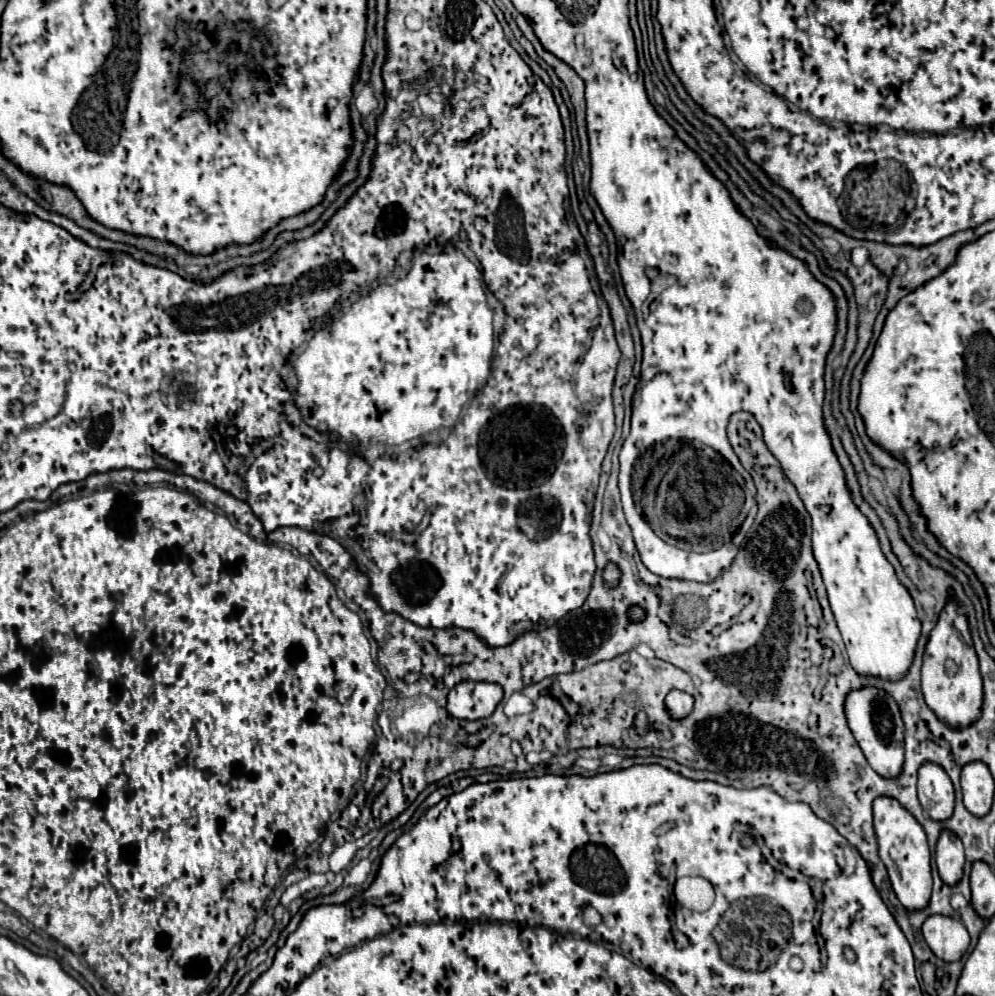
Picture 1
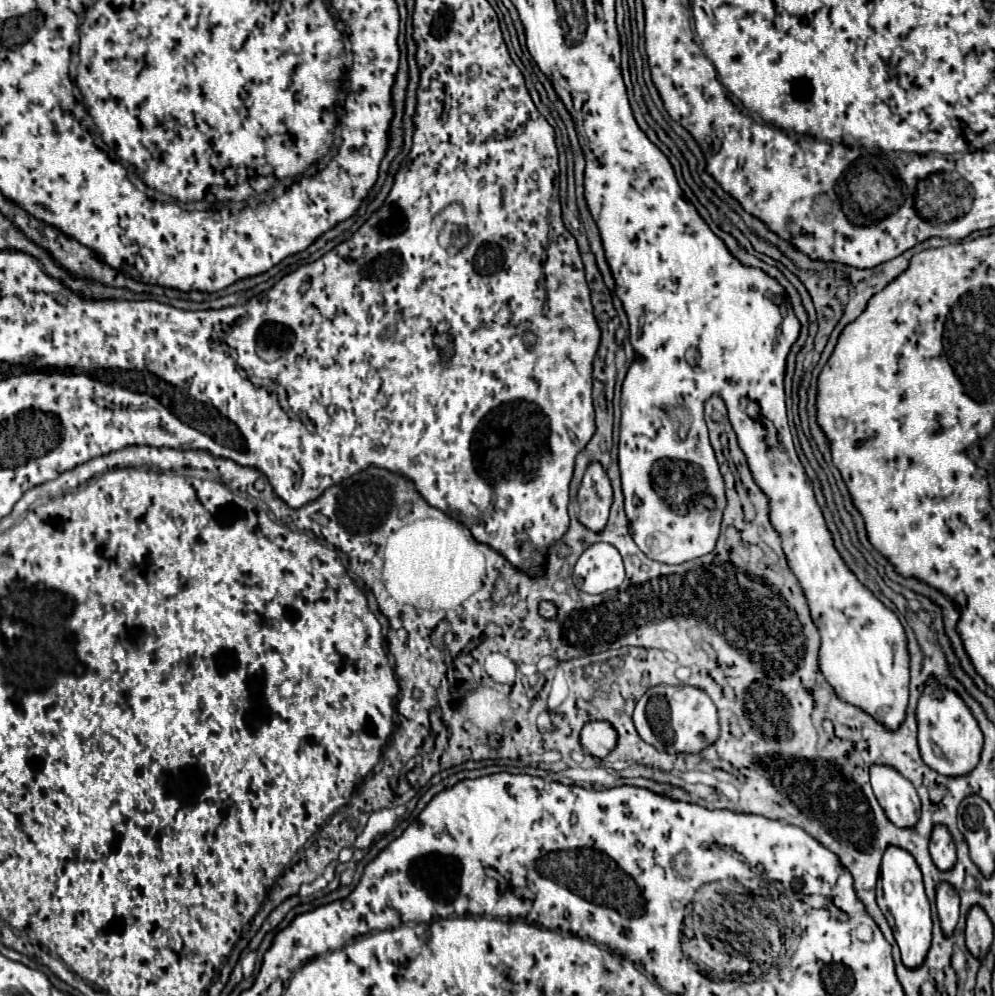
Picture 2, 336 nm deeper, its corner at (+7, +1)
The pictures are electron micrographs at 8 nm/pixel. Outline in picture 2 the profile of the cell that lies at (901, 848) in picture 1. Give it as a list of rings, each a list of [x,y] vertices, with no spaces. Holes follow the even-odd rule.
[[[888,847],[882,859],[882,869],[880,869],[880,879],[876,887],[878,895],[878,907],[884,913],[894,939],[900,947],[902,953],[902,963],[908,969],[916,969],[924,963],[930,941],[932,941],[932,919],[930,919],[930,903],[924,893],[924,883],[922,883],[922,873],[910,853],[898,847]]]

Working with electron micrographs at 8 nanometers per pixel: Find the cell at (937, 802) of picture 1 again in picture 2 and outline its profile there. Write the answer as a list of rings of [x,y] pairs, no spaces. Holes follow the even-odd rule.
[[[942,825],[934,827],[934,831],[932,831],[930,855],[932,855],[934,865],[940,871],[950,871],[950,867],[954,867],[954,863],[956,863],[956,845],[954,845],[948,829]]]

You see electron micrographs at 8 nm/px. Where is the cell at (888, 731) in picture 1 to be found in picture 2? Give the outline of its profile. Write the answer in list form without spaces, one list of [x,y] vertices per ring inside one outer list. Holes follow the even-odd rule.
[[[872,765],[870,781],[878,803],[896,827],[914,827],[914,823],[918,823],[920,799],[908,779],[892,767]]]

